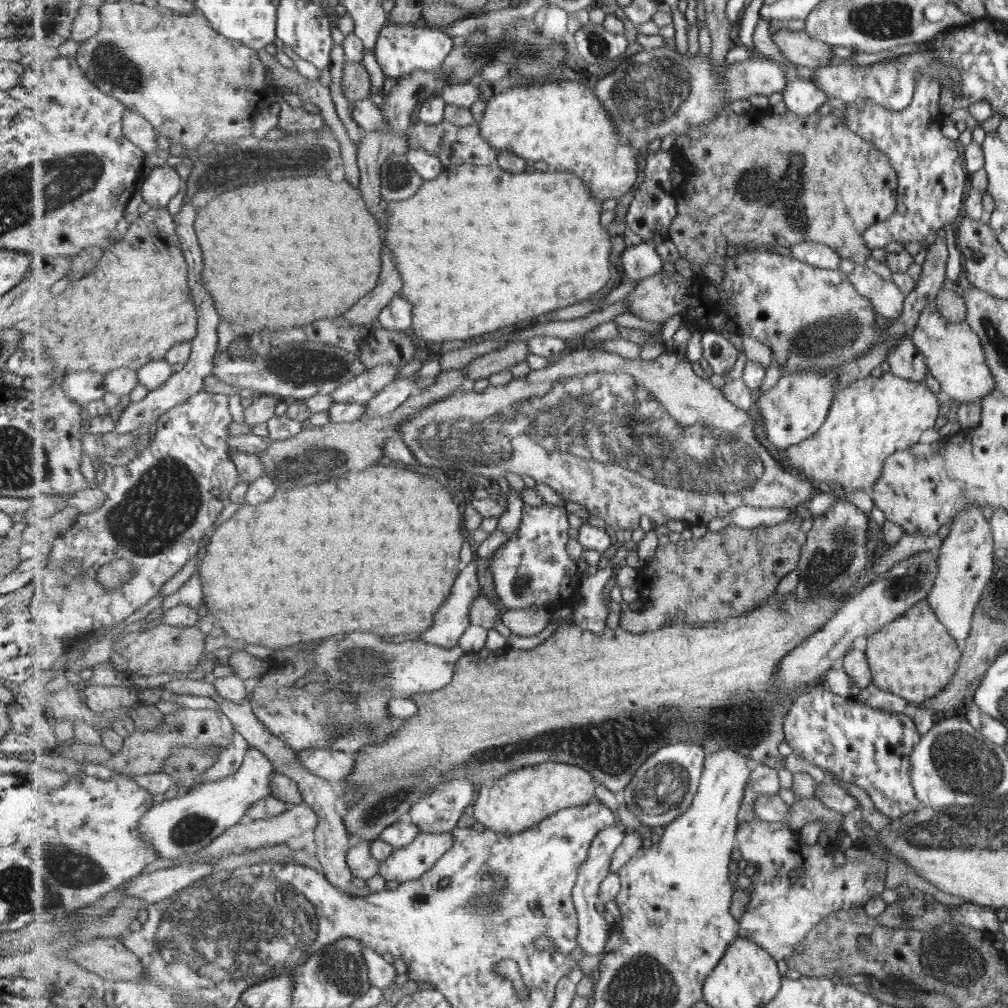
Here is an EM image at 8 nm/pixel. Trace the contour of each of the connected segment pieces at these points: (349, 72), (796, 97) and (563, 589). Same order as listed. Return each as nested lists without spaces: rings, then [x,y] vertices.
[[[345,61],[341,75],[341,88],[343,96],[349,98],[348,107],[353,106],[357,100],[365,100],[371,92],[371,80],[362,62]]]
[[[791,77],[783,92],[782,100],[786,108],[798,115],[813,115],[830,98],[815,81]]]
[[[549,503],[543,506],[524,506],[523,522],[519,533],[509,539],[489,560],[489,569],[495,584],[495,590],[507,610],[523,610],[527,608],[543,608],[550,604],[555,609],[563,602],[574,600],[580,594],[582,582],[581,570],[577,561],[567,554],[569,544],[569,518],[565,507]]]

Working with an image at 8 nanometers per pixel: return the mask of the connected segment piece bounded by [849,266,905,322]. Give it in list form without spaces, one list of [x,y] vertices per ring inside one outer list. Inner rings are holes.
[[[855,266],[849,276],[857,291],[871,299],[877,313],[888,318],[889,322],[899,317],[905,294],[899,292],[892,281],[883,280],[881,276],[877,276],[875,270],[866,266]]]

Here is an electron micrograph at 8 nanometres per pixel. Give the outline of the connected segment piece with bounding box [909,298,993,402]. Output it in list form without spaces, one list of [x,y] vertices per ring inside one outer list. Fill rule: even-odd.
[[[935,298],[921,309],[909,335],[912,343],[924,355],[928,372],[939,383],[940,394],[947,401],[972,402],[989,394],[989,388],[993,386],[993,376],[989,372],[987,361],[983,360],[979,337],[964,320],[953,322],[945,319],[937,311]]]

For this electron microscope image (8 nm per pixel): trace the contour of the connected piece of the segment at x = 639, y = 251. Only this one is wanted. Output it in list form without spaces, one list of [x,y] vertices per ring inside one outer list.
[[[645,242],[627,247],[621,254],[621,262],[625,276],[632,283],[662,272],[665,266],[656,245]]]

